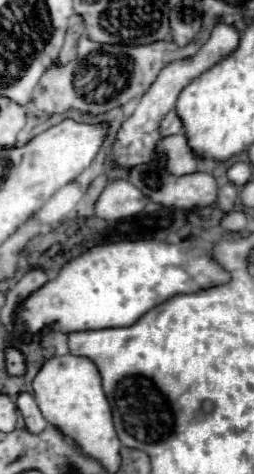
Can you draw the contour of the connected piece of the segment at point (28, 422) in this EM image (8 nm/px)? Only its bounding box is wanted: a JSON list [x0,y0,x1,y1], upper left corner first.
[17,393,47,433]

